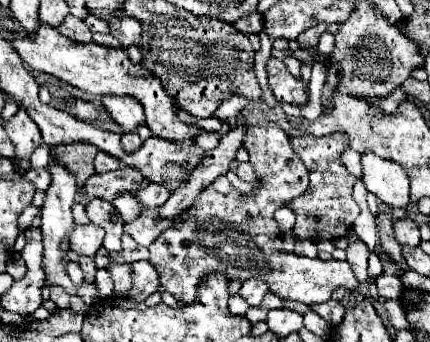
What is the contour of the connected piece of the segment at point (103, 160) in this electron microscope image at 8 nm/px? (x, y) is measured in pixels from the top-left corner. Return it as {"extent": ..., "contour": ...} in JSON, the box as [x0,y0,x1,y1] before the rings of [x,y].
{"extent":[94,151,120,173],"contour":[[[98,151],[94,165],[96,165],[98,173],[102,173],[102,171],[116,171],[120,167],[120,161],[112,159],[112,155],[104,155],[102,151]]]}

